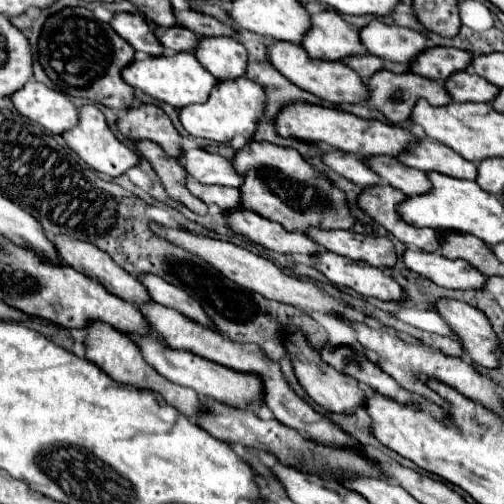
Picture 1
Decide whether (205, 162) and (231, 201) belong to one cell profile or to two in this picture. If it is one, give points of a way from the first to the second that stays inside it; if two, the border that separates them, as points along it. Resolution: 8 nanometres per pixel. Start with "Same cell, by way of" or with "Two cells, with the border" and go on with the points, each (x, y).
Two cells, with the border (190, 176), (199, 181), (199, 183), (204, 183), (205, 185), (222, 185), (240, 188)

